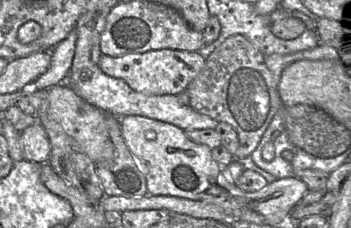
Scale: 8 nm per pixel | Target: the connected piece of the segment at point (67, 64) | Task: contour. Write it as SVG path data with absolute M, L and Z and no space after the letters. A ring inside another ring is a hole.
M75 27L51 50L51 63L48 70L29 85L28 91L49 89L64 81L72 65L76 41L77 28Z

